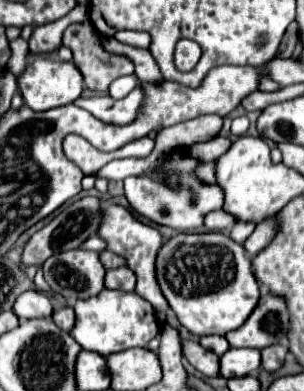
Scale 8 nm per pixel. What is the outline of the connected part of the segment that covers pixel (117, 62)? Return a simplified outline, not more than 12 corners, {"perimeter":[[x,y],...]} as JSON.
{"perimeter":[[89,20],[70,24],[64,46],[92,92],[134,74],[126,56],[108,52]]}

